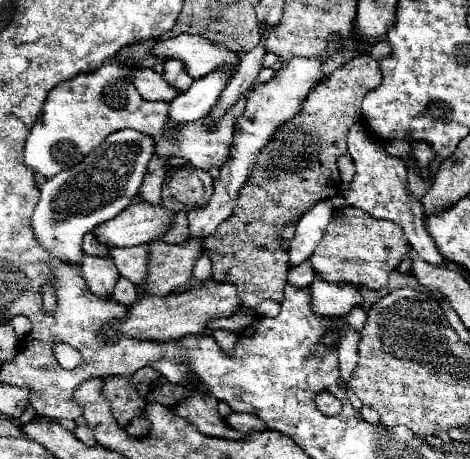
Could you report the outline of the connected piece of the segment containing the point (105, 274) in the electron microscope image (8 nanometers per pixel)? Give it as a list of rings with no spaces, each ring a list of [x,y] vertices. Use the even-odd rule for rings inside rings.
[[[85,255],[81,261],[81,269],[83,269],[83,277],[89,285],[89,289],[99,295],[99,297],[109,297],[119,273],[117,267],[113,265],[113,261],[109,257],[89,257]]]

